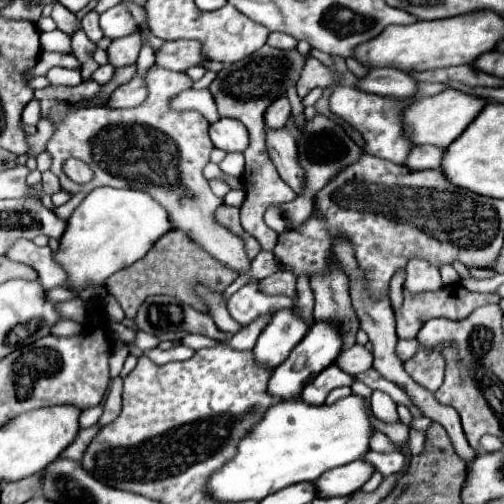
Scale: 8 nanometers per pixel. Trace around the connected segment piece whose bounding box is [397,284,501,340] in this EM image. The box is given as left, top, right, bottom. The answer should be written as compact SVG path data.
M453 284L453 286L445 286L437 292L423 292L417 296L409 296L405 294L405 302L397 312L397 336L403 340L411 340L417 336L417 332L421 330L421 326L431 320L431 318L449 318L449 320L463 320L467 318L475 308L485 306L485 304L497 304L501 300L501 296L497 292L491 294L479 294L479 292L469 292L465 290L461 284Z

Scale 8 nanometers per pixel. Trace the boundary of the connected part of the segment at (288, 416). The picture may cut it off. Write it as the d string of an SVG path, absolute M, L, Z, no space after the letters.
M355 394L335 402L331 406L327 406L327 404L309 406L301 400L279 402L279 404L271 406L265 412L265 416L257 424L253 424L249 428L249 432L239 440L237 454L207 478L205 492L215 502L243 502L243 500L261 500L261 498L265 498L273 492L279 492L281 488L291 486L291 484L313 482L325 470L359 460L369 448L369 430L373 430L373 426L369 424L363 398L355 396Z

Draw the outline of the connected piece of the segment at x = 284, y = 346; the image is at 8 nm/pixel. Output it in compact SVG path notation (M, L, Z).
M295 310L289 312L277 312L277 316L271 318L267 328L261 332L255 348L253 348L253 360L265 368L273 368L281 364L291 352L293 346L301 342L309 326L303 322Z

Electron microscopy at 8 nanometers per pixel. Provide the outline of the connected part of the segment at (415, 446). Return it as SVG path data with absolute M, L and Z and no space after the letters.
M411 430L411 434L409 434L409 450L411 450L413 456L423 452L423 444L425 444L425 432Z

